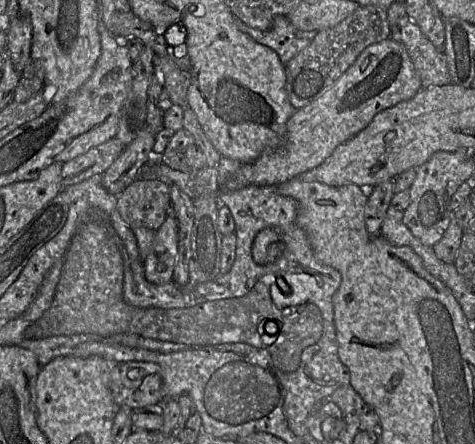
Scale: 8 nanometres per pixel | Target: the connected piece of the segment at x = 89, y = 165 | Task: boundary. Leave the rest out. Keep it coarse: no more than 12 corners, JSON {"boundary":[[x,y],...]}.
{"boundary":[[112,138],[63,163],[62,188],[102,174],[124,148]]}

